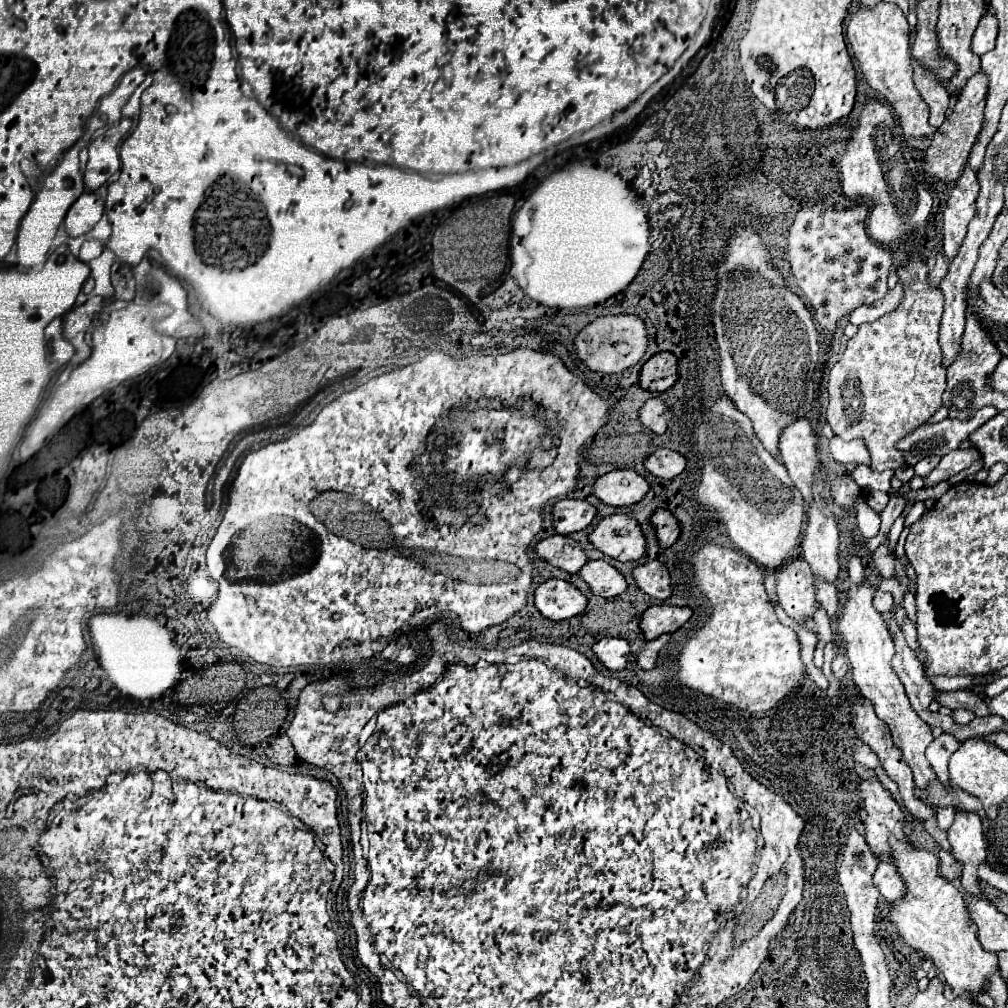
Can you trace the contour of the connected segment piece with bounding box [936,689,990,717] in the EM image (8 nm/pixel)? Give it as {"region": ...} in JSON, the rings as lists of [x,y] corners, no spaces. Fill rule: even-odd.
{"region":[[[960,689],[960,691],[952,691],[952,693],[944,693],[940,691],[936,695],[936,701],[942,705],[942,707],[950,707],[950,709],[970,709],[974,711],[978,717],[984,717],[984,715],[990,715],[988,711],[988,705],[970,689]]]}

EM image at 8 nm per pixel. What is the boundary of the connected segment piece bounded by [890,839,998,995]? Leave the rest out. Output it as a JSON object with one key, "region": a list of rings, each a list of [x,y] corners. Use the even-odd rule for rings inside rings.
{"region":[[[890,839],[892,863],[906,885],[906,895],[890,907],[890,921],[896,925],[898,935],[908,947],[924,953],[938,969],[942,969],[944,981],[952,985],[954,993],[984,991],[980,981],[986,981],[996,973],[996,953],[988,953],[976,939],[976,927],[968,927],[968,909],[962,893],[940,879],[938,857],[926,849],[916,849],[898,839]]]}

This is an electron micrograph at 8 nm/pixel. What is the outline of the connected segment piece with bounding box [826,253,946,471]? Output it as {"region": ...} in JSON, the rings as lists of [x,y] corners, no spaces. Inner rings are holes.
{"region":[[[910,253],[904,265],[898,267],[898,279],[904,287],[900,305],[874,323],[860,325],[844,355],[828,373],[830,403],[826,421],[834,435],[844,441],[864,439],[874,471],[902,467],[904,461],[896,451],[896,439],[924,425],[942,407],[946,371],[940,367],[938,327],[944,295],[938,287],[928,285],[926,273],[928,265],[922,253]]]}

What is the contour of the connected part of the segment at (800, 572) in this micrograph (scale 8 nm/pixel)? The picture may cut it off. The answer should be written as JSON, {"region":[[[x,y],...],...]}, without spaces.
{"region":[[[796,557],[794,561],[784,563],[776,571],[776,595],[784,611],[796,619],[804,621],[804,617],[816,611],[816,593],[812,585],[812,571],[810,565]]]}

